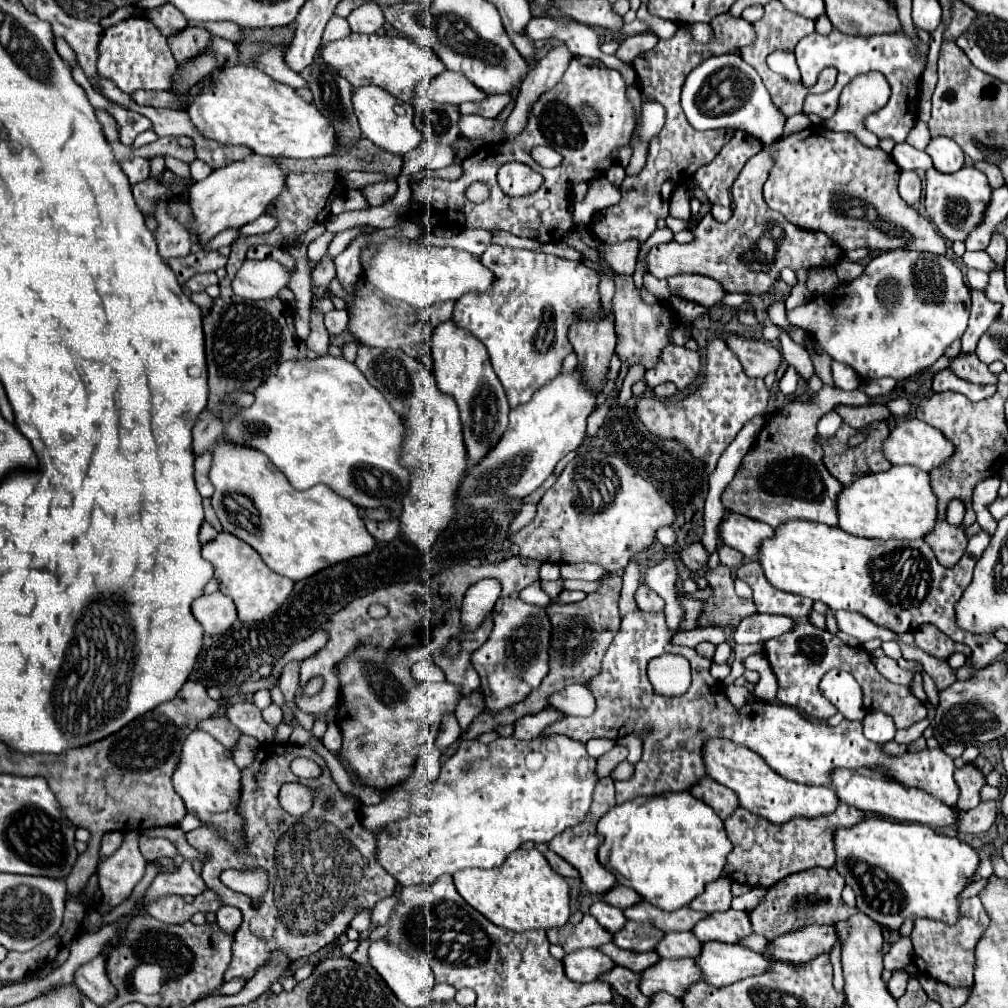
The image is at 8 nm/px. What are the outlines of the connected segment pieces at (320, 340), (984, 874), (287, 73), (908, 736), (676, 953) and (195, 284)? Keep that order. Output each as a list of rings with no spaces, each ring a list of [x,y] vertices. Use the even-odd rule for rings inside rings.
[[[310,310],[310,336],[306,340],[306,346],[314,352],[318,352],[318,356],[328,354],[328,340],[330,334],[324,328],[324,314]]]
[[[982,854],[982,866],[980,866],[978,872],[976,872],[976,880],[980,880],[980,878],[990,878],[990,876],[994,876],[992,860],[990,860],[990,856]]]
[[[280,44],[280,48],[270,48],[268,52],[260,54],[258,60],[256,60],[256,64],[254,64],[254,68],[258,68],[260,72],[268,74],[270,78],[274,78],[274,80],[278,80],[282,84],[292,86],[294,90],[306,86],[306,82],[302,80],[302,76],[296,74],[296,72],[292,72],[284,64],[284,46],[282,44]]]
[[[924,718],[922,722],[916,722],[916,724],[912,724],[912,726],[906,728],[906,730],[898,730],[896,736],[894,736],[894,740],[896,740],[896,742],[902,742],[902,744],[910,744],[910,742],[918,740],[928,726],[930,726],[930,720]]]
[[[672,932],[666,934],[660,942],[656,952],[662,958],[696,958],[700,956],[700,948],[702,942],[696,940],[696,936],[692,936],[692,932]]]
[[[206,272],[206,274],[194,274],[186,286],[192,290],[192,292],[204,292],[210,284],[218,284],[218,276],[216,272]]]

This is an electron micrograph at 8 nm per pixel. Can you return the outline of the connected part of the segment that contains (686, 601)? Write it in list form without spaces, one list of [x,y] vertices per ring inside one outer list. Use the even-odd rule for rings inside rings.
[[[678,596],[678,600],[682,602],[686,614],[684,614],[684,620],[682,620],[682,630],[692,630],[696,628],[696,620],[700,618],[700,612],[702,612],[702,600],[690,600],[690,598],[682,598]]]

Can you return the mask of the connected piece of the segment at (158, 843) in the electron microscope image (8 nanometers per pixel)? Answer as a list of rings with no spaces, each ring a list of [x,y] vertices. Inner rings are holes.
[[[140,836],[140,852],[146,860],[162,860],[162,858],[174,858],[176,846],[168,838],[146,838]]]

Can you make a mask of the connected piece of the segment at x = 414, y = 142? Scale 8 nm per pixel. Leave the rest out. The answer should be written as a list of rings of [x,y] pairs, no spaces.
[[[364,86],[364,88],[352,90],[352,106],[354,106],[354,114],[360,122],[362,136],[372,140],[376,146],[380,146],[392,154],[406,154],[420,144],[422,136],[412,124],[412,116],[414,116],[412,104],[396,100],[390,92],[384,92],[382,88]]]

